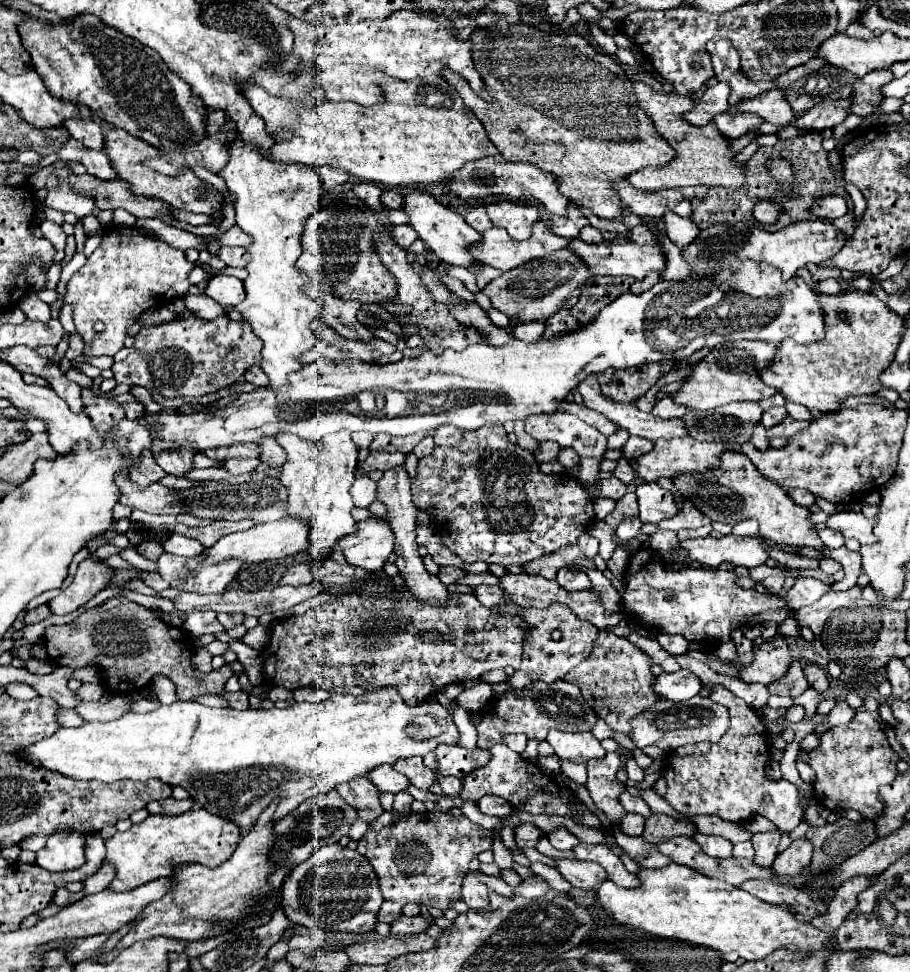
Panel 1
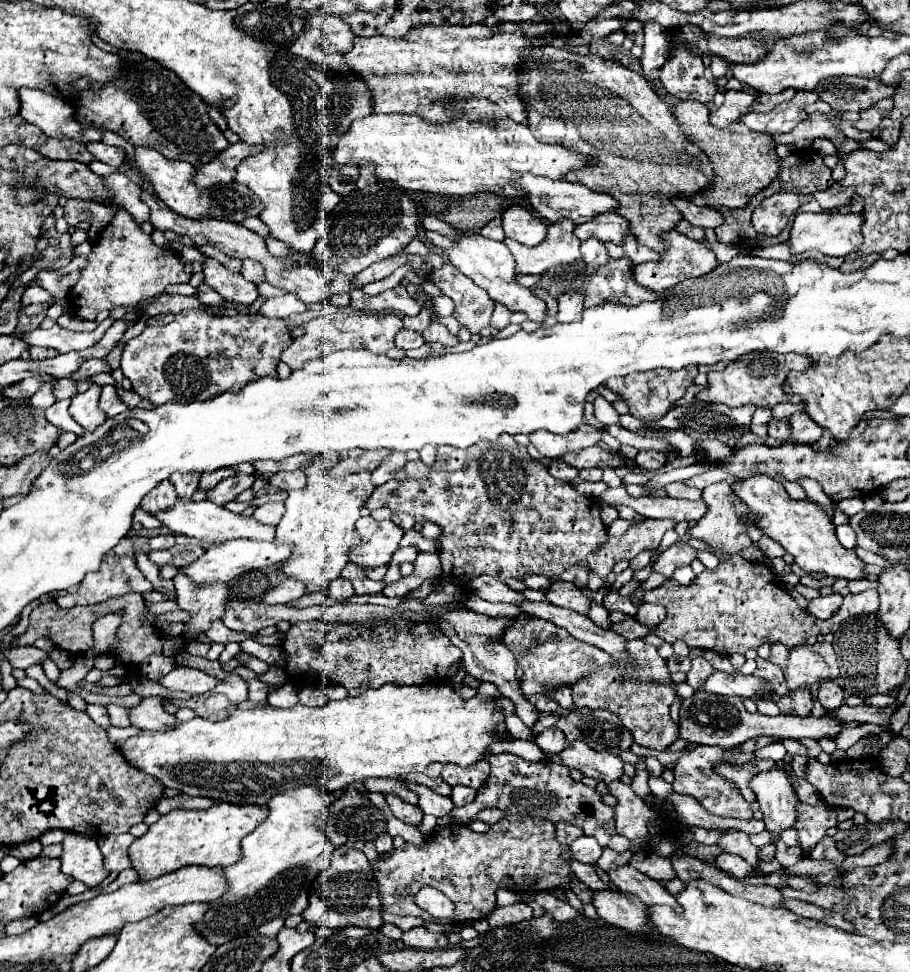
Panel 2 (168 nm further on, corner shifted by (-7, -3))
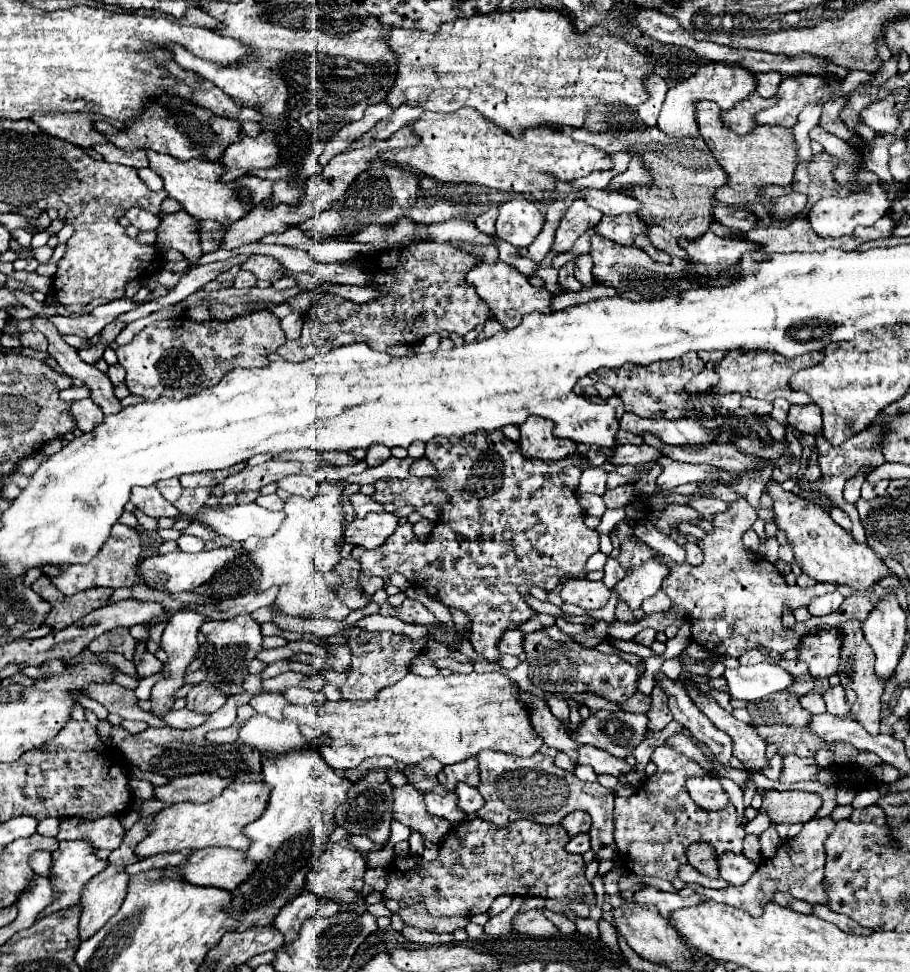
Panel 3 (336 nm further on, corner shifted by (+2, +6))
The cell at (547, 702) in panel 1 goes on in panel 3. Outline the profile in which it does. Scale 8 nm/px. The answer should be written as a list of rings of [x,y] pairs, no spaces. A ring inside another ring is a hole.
[[[598,711],[590,715],[590,727],[578,729],[580,745],[594,745],[612,753],[614,757],[626,759],[634,749],[652,735],[648,729],[648,717],[638,713],[612,713]]]

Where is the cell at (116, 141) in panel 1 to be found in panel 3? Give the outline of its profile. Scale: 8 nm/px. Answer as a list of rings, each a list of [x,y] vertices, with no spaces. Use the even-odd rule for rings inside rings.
[[[148,151],[150,159],[150,169],[158,173],[164,181],[164,189],[168,191],[168,197],[180,201],[184,205],[184,211],[196,217],[198,221],[218,221],[224,225],[230,225],[238,219],[242,219],[252,207],[258,203],[270,199],[272,195],[272,181],[260,179],[260,177],[240,177],[236,181],[224,183],[220,177],[226,173],[224,165],[220,163],[210,163],[210,161],[186,161],[180,163],[178,159],[172,159],[170,155],[162,155],[156,151]]]

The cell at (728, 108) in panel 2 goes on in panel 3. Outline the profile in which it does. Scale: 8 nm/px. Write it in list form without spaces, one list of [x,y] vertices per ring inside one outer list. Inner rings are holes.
[[[752,93],[748,95],[748,99],[744,99],[744,103],[736,103],[736,107],[732,107],[732,111],[722,111],[722,119],[728,121],[728,127],[740,135],[746,135],[750,133],[752,129],[756,129],[756,119],[754,115],[764,109],[764,107],[770,107],[774,103],[774,99],[770,101],[764,101],[760,99],[760,107],[758,107],[758,95]]]

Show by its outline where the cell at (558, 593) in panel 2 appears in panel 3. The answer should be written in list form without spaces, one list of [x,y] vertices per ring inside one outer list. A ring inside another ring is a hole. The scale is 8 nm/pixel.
[[[570,579],[562,587],[562,599],[566,603],[578,605],[586,611],[600,609],[610,599],[610,589],[604,585],[604,581],[588,581],[588,579]]]

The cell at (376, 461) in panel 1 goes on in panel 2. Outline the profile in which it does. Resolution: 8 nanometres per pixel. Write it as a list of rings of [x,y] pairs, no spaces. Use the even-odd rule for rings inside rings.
[[[415,460],[415,462],[407,462],[401,470],[395,472],[395,478],[417,478],[417,476],[425,476],[425,472],[429,472],[429,466],[425,466],[421,460]]]

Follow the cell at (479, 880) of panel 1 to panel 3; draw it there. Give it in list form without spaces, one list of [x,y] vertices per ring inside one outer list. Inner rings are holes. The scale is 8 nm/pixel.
[[[532,909],[528,913],[518,913],[512,919],[512,923],[514,923],[514,931],[524,933],[524,935],[534,937],[534,939],[548,939],[548,937],[558,937],[560,935],[558,927],[544,917],[542,909]]]

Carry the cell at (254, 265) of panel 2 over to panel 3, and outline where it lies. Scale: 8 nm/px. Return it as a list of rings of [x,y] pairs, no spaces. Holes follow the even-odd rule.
[[[252,255],[242,269],[252,271],[258,279],[268,279],[268,281],[276,281],[280,277],[284,277],[284,267],[270,255]]]

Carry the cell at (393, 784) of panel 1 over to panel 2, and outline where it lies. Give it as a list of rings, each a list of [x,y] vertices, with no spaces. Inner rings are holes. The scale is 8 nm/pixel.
[[[397,776],[397,780],[399,780],[405,788],[409,788],[411,792],[415,792],[415,794],[419,796],[419,808],[421,808],[425,814],[433,814],[433,816],[437,816],[437,818],[443,818],[443,816],[447,816],[449,810],[453,808],[453,802],[451,802],[449,796],[441,796],[441,794],[433,792],[431,788],[421,786],[421,784],[413,784],[413,782],[409,782],[409,780],[401,778],[401,776]]]

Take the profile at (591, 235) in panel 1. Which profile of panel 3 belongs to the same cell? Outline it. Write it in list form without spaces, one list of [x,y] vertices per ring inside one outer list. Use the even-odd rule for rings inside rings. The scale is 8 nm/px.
[[[580,255],[580,257],[576,259],[574,277],[576,277],[584,287],[594,287],[594,285],[596,285],[596,277],[592,275],[592,259],[590,259],[590,255]]]

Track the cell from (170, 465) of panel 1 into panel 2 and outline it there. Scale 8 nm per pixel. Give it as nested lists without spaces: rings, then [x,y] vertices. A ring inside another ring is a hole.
[[[175,472],[171,478],[169,478],[175,486],[175,492],[183,498],[183,500],[189,500],[193,496],[193,492],[199,488],[199,480],[201,480],[201,472],[189,472],[189,474],[181,474],[181,472]]]

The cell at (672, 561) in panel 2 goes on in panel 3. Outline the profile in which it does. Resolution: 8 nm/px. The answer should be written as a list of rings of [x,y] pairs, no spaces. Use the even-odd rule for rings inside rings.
[[[650,559],[648,563],[640,567],[632,567],[626,571],[626,577],[614,587],[618,603],[626,603],[630,611],[636,611],[642,607],[644,599],[656,595],[660,591],[660,583],[668,569],[658,563],[656,559]]]

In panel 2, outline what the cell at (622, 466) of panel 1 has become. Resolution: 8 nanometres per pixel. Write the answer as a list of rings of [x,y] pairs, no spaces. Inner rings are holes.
[[[673,482],[663,486],[668,496],[677,499],[699,500],[702,491],[693,487],[686,486],[683,482]]]

